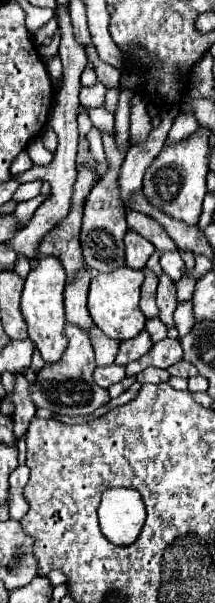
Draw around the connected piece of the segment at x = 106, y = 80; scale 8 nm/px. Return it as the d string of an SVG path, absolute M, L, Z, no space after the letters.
M93 43L85 45L85 53L87 53L89 63L93 65L93 69L95 69L95 73L97 73L97 79L99 79L107 89L119 87L119 69L115 69L115 67L111 67L111 65L103 63L103 61L99 59L97 49L95 49Z

